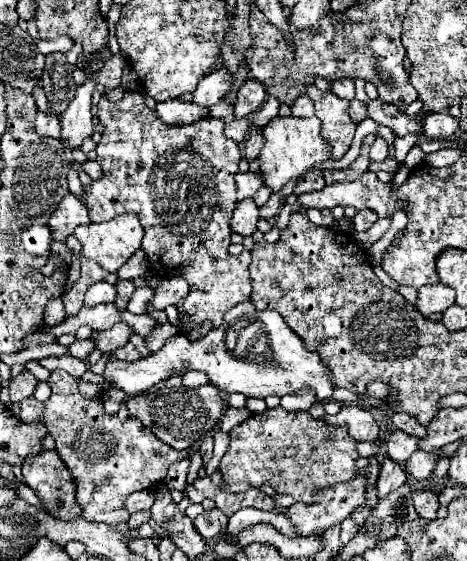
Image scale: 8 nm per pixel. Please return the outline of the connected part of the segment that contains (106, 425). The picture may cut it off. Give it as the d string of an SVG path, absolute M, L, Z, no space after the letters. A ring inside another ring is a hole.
M65 371L51 373L48 385L52 389L48 403L33 396L20 401L20 419L24 423L42 421L56 441L56 453L68 465L78 493L76 501L82 507L82 517L88 521L102 521L118 525L128 521L124 501L134 491L144 491L150 485L162 483L172 463L188 457L188 451L174 451L160 443L138 419L128 417L120 421L116 415L106 415L100 399L84 399L78 393L78 381Z

